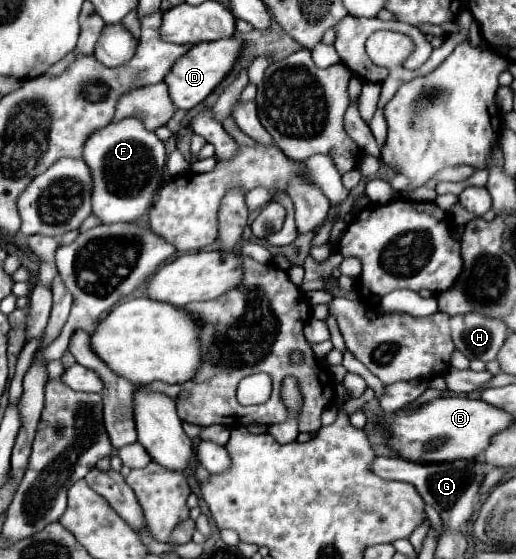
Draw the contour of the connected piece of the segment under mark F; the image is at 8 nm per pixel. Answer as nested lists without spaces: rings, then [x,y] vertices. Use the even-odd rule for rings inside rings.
[[[128,118],[96,130],[86,140],[86,152],[82,158],[94,174],[92,212],[104,224],[138,220],[150,208],[152,196],[162,180],[166,150],[162,140],[154,132],[148,132],[142,122]]]

